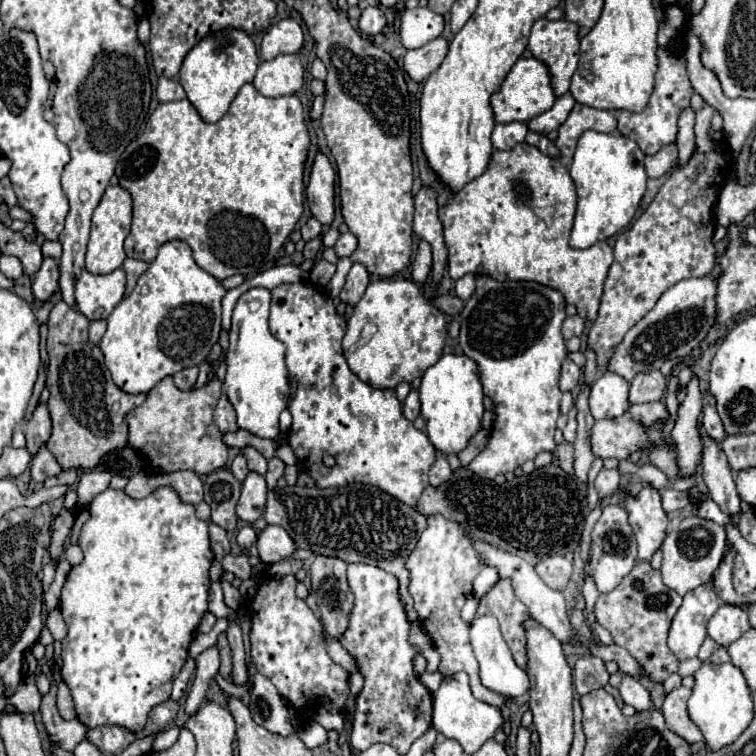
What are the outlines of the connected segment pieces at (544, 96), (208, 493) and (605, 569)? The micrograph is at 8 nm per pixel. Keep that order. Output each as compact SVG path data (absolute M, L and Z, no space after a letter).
M518 58L518 62L512 66L508 76L500 84L498 92L492 94L490 108L494 112L496 122L508 124L508 122L516 122L516 120L528 122L528 120L536 118L538 114L550 110L554 106L554 102L556 102L556 96L554 96L552 86L550 86L548 68L536 58Z
M220 468L206 476L204 482L204 500L212 508L212 522L224 528L226 532L236 530L238 516L234 512L240 498L242 484L232 476L228 468Z
M616 504L604 506L600 520L596 522L596 526L592 530L592 542L594 542L592 562L594 562L596 588L598 588L598 592L610 592L622 582L622 578L636 564L636 538L628 524L628 514L622 506L616 506Z

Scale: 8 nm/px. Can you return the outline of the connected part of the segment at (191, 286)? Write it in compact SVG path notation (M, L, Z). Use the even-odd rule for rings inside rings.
M170 240L162 244L156 260L140 276L132 294L124 298L108 316L108 330L100 342L100 348L114 384L128 394L150 392L164 376L172 376L188 366L200 366L210 354L210 348L218 342L220 302L224 294L224 286L194 262L192 250L186 242Z

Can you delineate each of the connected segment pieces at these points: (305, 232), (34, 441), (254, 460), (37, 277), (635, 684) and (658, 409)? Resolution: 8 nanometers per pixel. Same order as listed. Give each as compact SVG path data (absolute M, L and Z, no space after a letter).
M310 218L304 226L302 226L302 238L308 242L308 240L312 240L312 238L316 238L316 236L320 236L320 232L322 232L322 224L316 220L316 218Z
M38 402L34 412L32 412L32 416L26 420L26 426L24 426L24 434L26 434L26 442L28 442L28 446L26 446L28 452L36 454L38 448L48 442L50 432L52 432L52 426L50 426L48 406Z
M244 448L244 456L248 460L248 468L251 471L257 472L261 475L264 475L267 471L268 461L254 448Z
M44 258L40 270L32 278L32 292L40 302L46 302L56 290L58 290L58 260L56 258Z
M624 674L622 684L620 684L620 696L624 700L624 704L630 704L636 708L636 712L646 712L652 708L652 700L650 700L650 690L646 688L646 684L634 676Z
M650 402L650 404L630 406L630 414L632 414L634 420L638 420L644 426L652 428L652 424L662 422L668 416L668 410L666 410L666 404L664 402Z

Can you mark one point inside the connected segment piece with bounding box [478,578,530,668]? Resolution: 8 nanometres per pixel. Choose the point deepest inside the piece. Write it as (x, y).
(501, 602)

